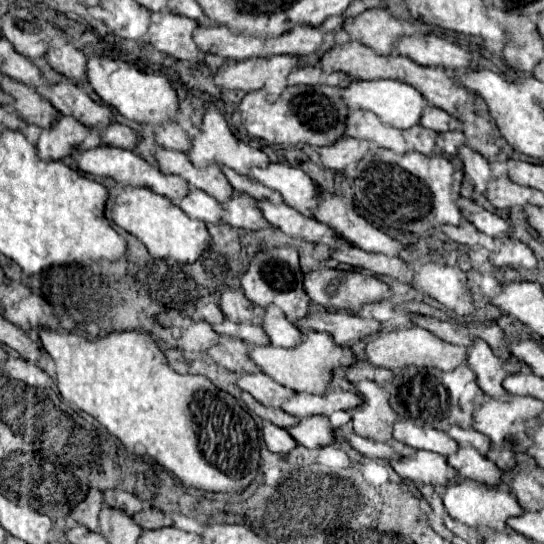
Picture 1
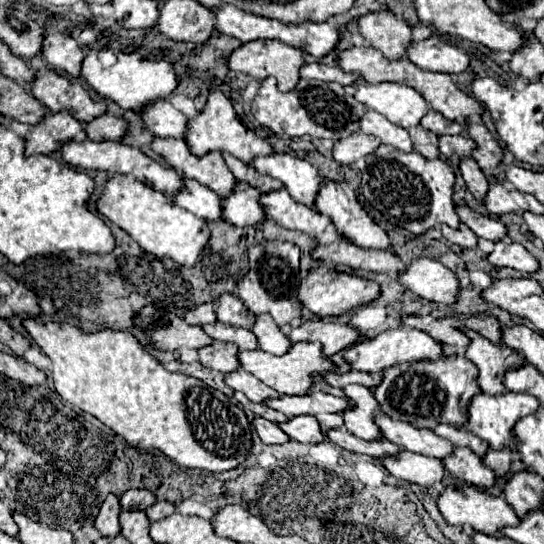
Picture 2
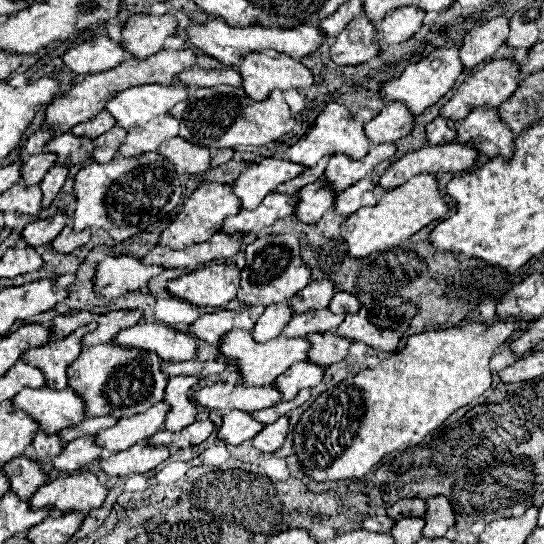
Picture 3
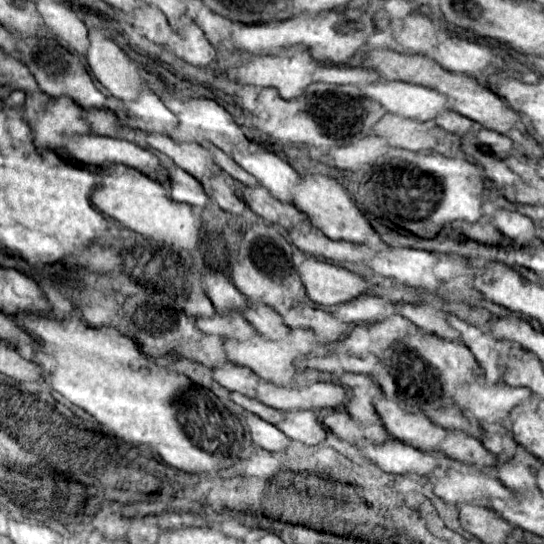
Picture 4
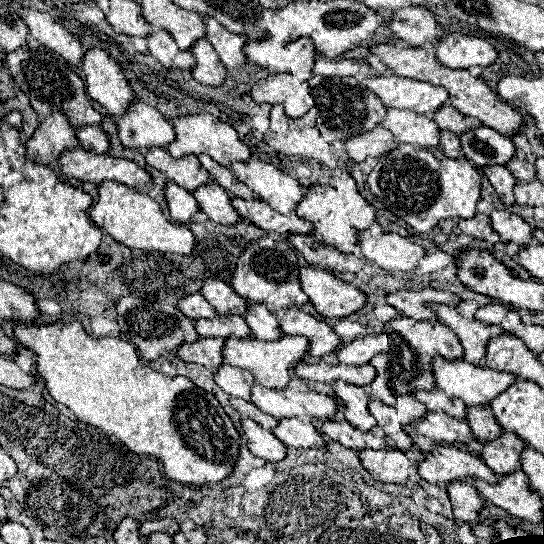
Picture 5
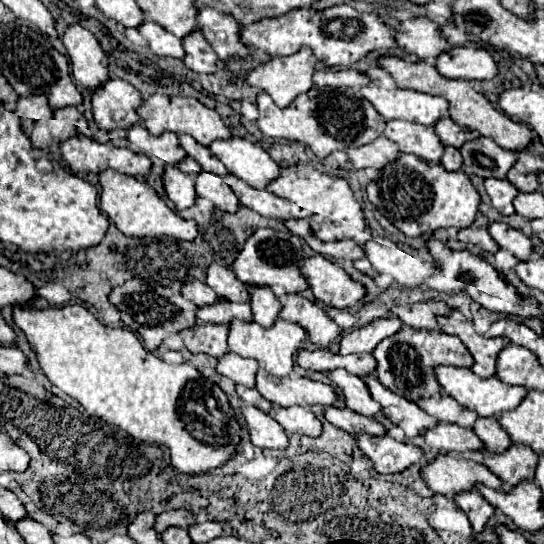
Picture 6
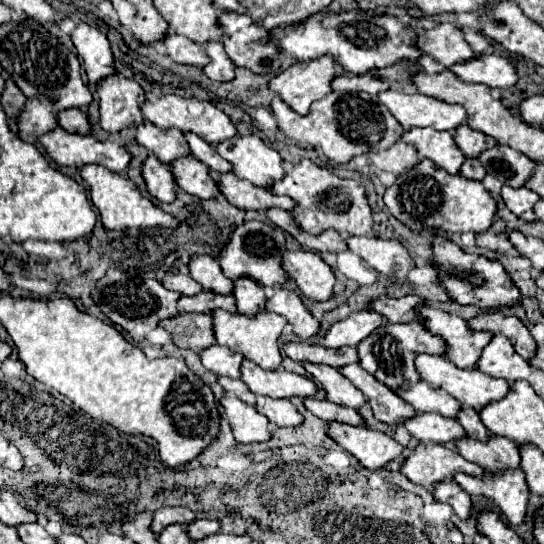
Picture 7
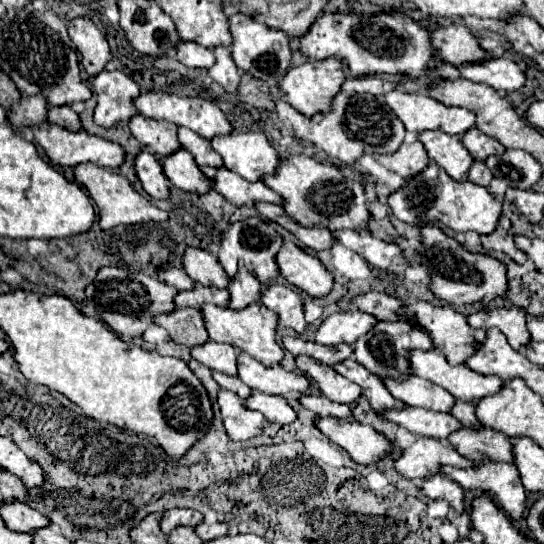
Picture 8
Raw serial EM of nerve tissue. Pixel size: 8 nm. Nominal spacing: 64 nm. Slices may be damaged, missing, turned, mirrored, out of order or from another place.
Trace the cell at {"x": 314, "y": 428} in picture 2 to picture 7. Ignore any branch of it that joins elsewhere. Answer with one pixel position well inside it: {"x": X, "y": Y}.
{"x": 280, "y": 413}

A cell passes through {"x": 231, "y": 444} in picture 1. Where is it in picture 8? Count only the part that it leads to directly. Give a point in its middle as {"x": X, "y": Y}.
{"x": 116, "y": 382}

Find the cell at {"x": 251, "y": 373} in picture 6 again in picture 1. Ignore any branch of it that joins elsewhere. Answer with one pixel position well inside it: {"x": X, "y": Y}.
{"x": 264, "y": 388}

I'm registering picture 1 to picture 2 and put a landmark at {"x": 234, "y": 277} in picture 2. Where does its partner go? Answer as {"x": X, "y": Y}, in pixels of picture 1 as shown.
{"x": 234, "y": 270}

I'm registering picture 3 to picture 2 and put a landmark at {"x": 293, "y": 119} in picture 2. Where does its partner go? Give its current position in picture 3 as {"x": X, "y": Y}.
{"x": 256, "y": 128}

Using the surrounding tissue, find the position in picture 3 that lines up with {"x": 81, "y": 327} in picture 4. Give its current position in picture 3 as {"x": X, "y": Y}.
{"x": 467, "y": 327}

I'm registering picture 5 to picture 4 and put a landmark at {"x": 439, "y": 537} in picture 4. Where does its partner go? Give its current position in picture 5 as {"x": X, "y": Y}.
{"x": 431, "y": 523}

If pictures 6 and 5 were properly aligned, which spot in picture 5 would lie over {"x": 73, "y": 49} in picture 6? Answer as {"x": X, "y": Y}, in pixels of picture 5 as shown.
{"x": 89, "y": 66}

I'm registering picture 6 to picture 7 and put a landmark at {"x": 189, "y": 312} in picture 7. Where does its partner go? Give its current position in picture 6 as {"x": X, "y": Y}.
{"x": 201, "y": 316}

